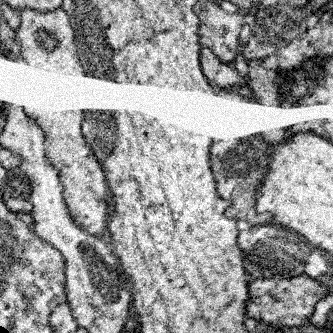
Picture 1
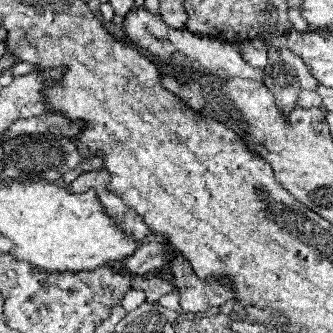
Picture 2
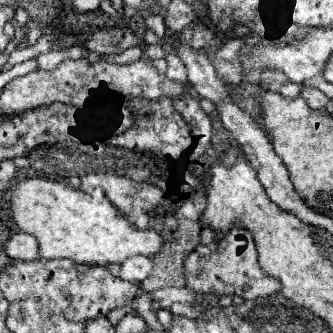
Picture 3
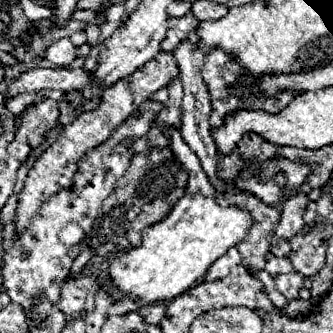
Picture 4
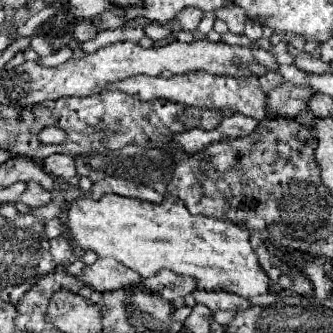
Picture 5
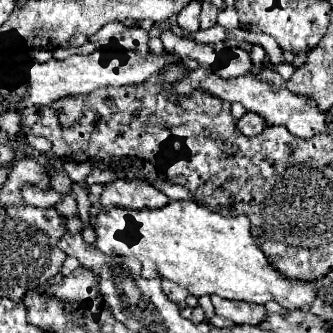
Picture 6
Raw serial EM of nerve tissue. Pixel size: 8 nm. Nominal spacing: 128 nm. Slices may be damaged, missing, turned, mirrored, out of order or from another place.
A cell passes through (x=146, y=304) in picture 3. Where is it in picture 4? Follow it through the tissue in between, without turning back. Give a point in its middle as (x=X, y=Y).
(x=282, y=264)

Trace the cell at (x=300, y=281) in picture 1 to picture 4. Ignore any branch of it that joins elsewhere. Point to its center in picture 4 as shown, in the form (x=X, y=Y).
(x=54, y=170)

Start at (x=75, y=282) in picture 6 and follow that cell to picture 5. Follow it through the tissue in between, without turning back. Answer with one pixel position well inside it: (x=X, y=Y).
(x=107, y=275)

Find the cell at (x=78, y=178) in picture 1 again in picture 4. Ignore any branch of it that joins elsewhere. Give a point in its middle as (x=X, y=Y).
(x=302, y=27)

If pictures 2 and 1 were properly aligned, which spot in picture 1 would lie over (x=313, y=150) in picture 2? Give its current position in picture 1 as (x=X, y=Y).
(x=32, y=114)

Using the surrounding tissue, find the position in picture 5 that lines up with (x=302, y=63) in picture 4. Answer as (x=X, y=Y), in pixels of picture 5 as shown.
(x=332, y=205)

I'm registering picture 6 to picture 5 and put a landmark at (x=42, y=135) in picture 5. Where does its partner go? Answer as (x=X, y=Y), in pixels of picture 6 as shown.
(x=42, y=135)

